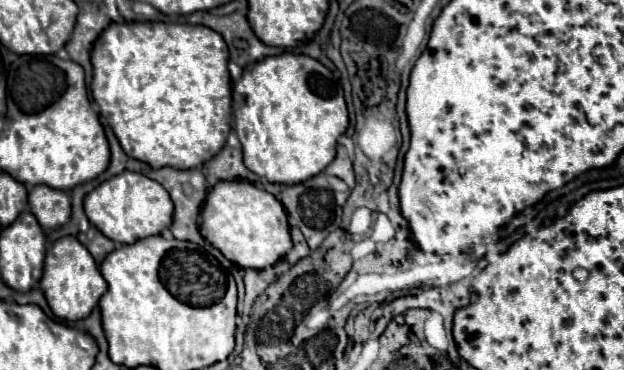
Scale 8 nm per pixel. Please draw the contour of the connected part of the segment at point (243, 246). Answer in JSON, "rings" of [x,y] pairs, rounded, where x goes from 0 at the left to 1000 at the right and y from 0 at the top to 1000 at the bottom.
{"rings":[[[370,486],[341,503],[325,551],[322,589],[322,638],[386,724],[421,730],[441,719],[470,670],[454,551],[402,492]]]}

